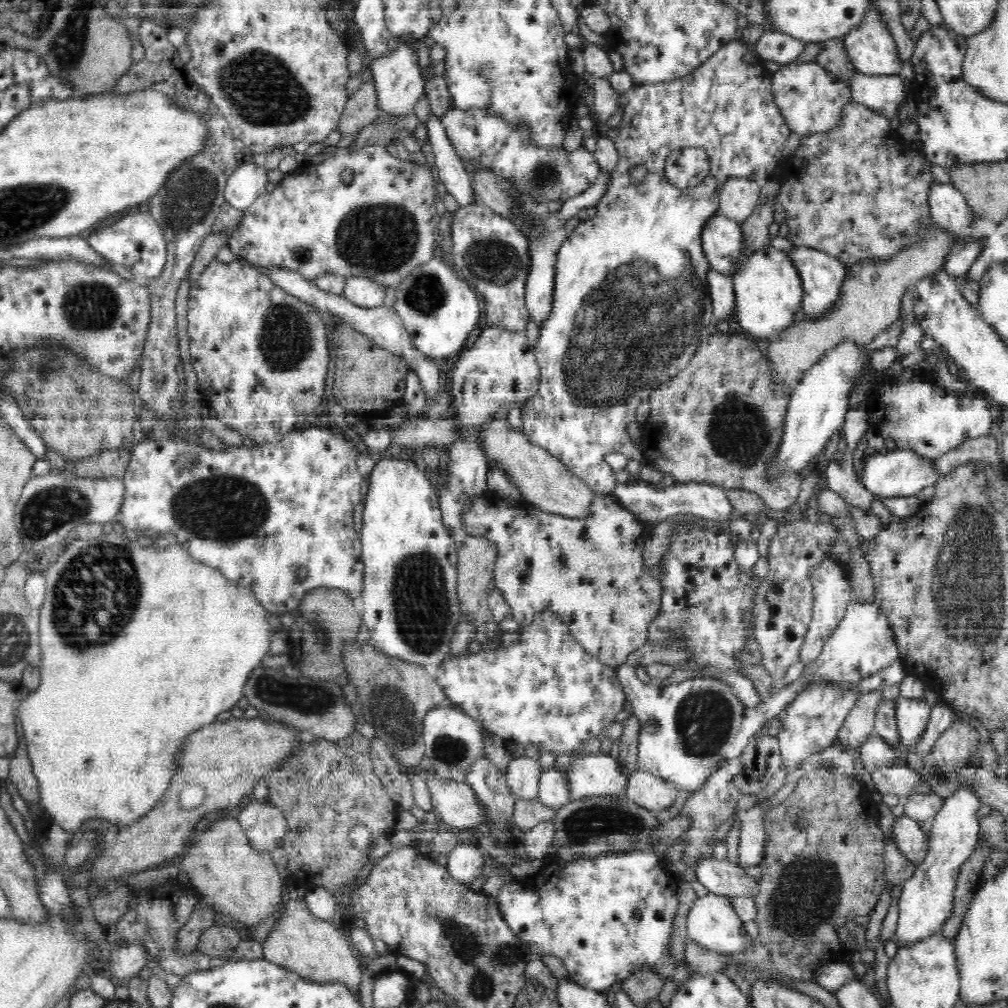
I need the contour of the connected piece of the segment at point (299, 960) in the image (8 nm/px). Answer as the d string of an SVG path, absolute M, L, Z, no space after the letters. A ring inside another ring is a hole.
M288 886L284 916L278 922L278 926L272 930L268 942L264 944L263 955L268 961L272 960L288 969L293 969L306 979L314 979L314 981L338 979L344 985L348 985L353 994L359 996L360 977L362 976L359 958L350 948L348 941L344 940L344 936L336 930L336 926L314 918L306 910L306 904L302 902L302 898L304 898L304 888Z

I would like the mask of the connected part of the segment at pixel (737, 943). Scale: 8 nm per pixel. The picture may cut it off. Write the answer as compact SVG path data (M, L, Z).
M708 893L698 897L687 915L687 936L708 950L715 950L722 954L732 954L748 950L754 942L744 930L744 921L737 917L733 909L733 899L729 895Z

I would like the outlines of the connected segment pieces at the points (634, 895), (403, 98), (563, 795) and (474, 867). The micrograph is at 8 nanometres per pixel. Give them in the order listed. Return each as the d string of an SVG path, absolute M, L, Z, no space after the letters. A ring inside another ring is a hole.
M653 851L644 852L626 852L626 853L607 853L598 856L598 858L580 858L576 860L574 864L564 864L562 870L554 870L556 864L552 864L550 868L546 868L546 874L540 876L534 884L522 884L518 880L514 880L510 886L502 886L502 889L499 892L498 898L501 903L501 910L505 917L505 921L509 923L510 930L514 934L520 935L522 939L526 941L526 944L529 946L534 957L542 955L556 956L560 958L565 965L566 970L568 971L569 978L572 982L582 985L583 987L604 992L604 988L610 988L614 982L624 981L632 974L636 974L638 970L649 970L649 968L644 968L644 966L654 966L652 970L649 970L651 974L672 974L676 980L682 980L688 972L690 972L688 964L680 964L676 966L674 964L674 958L670 956L670 930L672 930L672 922L674 922L674 916L676 916L678 908L678 892L676 892L676 886L680 880L672 878L672 876L666 876L660 860L658 860L658 855Z
M397 39L397 41L398 44L389 53L373 60L368 73L375 84L379 112L388 116L404 116L414 112L414 106L423 96L425 86L421 73L422 66L417 59L416 43L414 43L416 40L399 41Z
M556 769L543 772L540 776L538 790L538 800L540 804L550 808L559 809L561 806L571 801L570 787L568 787L568 777L566 771L562 772Z
M466 838L448 854L447 872L455 881L470 884L482 875L484 870L484 856L475 844L469 843Z

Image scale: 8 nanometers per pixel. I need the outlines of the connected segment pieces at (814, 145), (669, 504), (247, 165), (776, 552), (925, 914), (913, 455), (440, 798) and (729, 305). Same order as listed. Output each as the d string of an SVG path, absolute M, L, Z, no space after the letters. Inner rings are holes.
M856 102L846 103L842 111L839 112L839 121L826 131L816 131L810 133L808 138L802 140L800 148L797 148L795 155L787 164L788 172L781 177L781 189L778 192L778 202L781 208L786 212L786 223L790 228L788 239L793 243L794 247L807 247L813 250L824 251L826 254L834 256L836 259L842 260L842 263L849 266L857 265L858 262L886 262L892 261L894 257L898 257L903 251L910 249L917 239L922 239L927 232L928 226L932 224L931 212L929 211L930 190L938 181L930 171L931 163L926 160L923 154L904 154L904 150L900 148L898 142L894 142L894 138L890 136L890 120L878 114L870 107L858 104Z
M631 480L618 483L608 495L613 495L625 510L628 510L638 521L657 525L664 520L678 515L694 514L699 518L714 518L715 521L729 521L733 516L733 506L728 502L726 489L710 483L679 483L673 487L655 488L653 484Z
M252 160L240 164L227 180L224 193L227 203L243 212L250 208L259 196L267 192L267 172Z
M796 520L781 521L776 534L770 539L767 551L769 569L766 576L762 578L762 584L756 589L751 611L753 612L752 624L754 624L752 628L755 630L752 634L760 646L761 662L771 678L782 678L799 656L813 613L813 588L809 581L809 574L822 559L830 556L831 546L838 538L839 532L831 524Z
M962 787L944 799L942 808L933 818L929 830L929 852L922 865L916 867L912 878L904 884L899 897L899 918L894 937L898 947L914 944L923 938L940 934L944 921L954 904L954 891L959 870L977 848L980 825L977 812L981 801L970 787Z
M898 447L886 454L876 452L876 454L864 460L859 481L873 495L880 498L892 498L916 495L923 489L927 490L927 487L932 488L932 484L938 481L938 474L934 470L932 459L928 456L917 454L917 451L908 449L908 447ZM922 457L924 457L924 460L922 460Z
M428 778L426 786L433 810L452 828L472 828L484 822L484 810L480 808L478 798L470 786L436 778Z
M711 270L709 273L710 301L713 303L713 319L726 320L736 310L736 293L734 293L734 280Z

